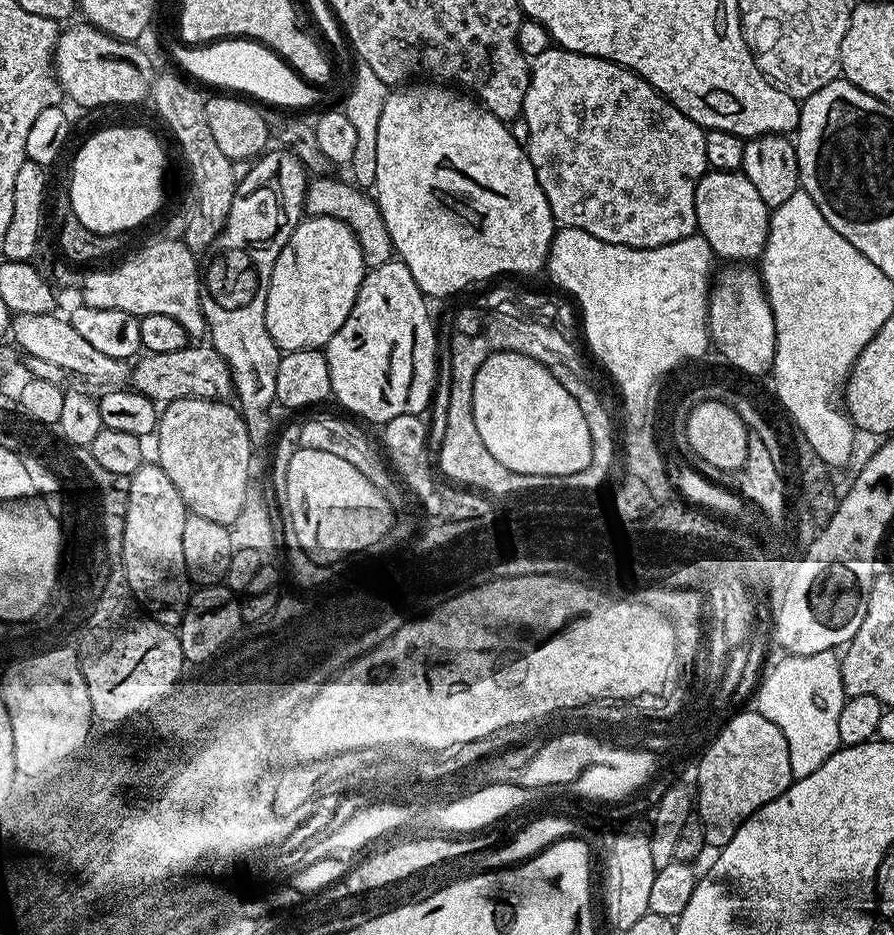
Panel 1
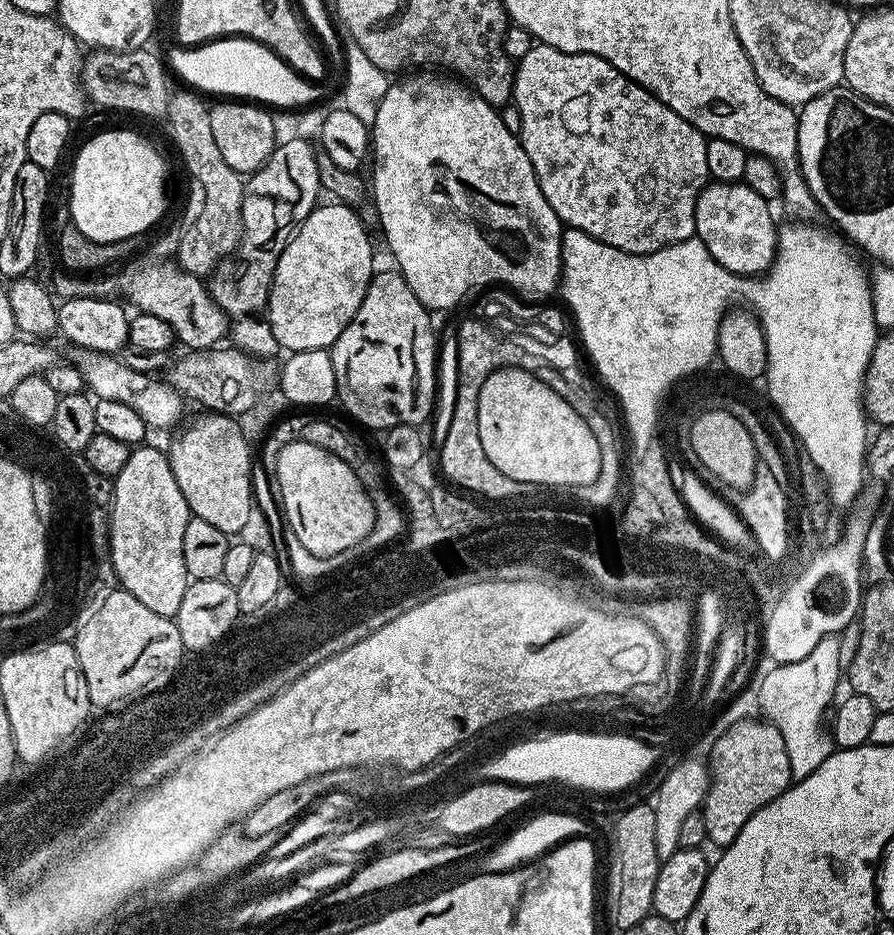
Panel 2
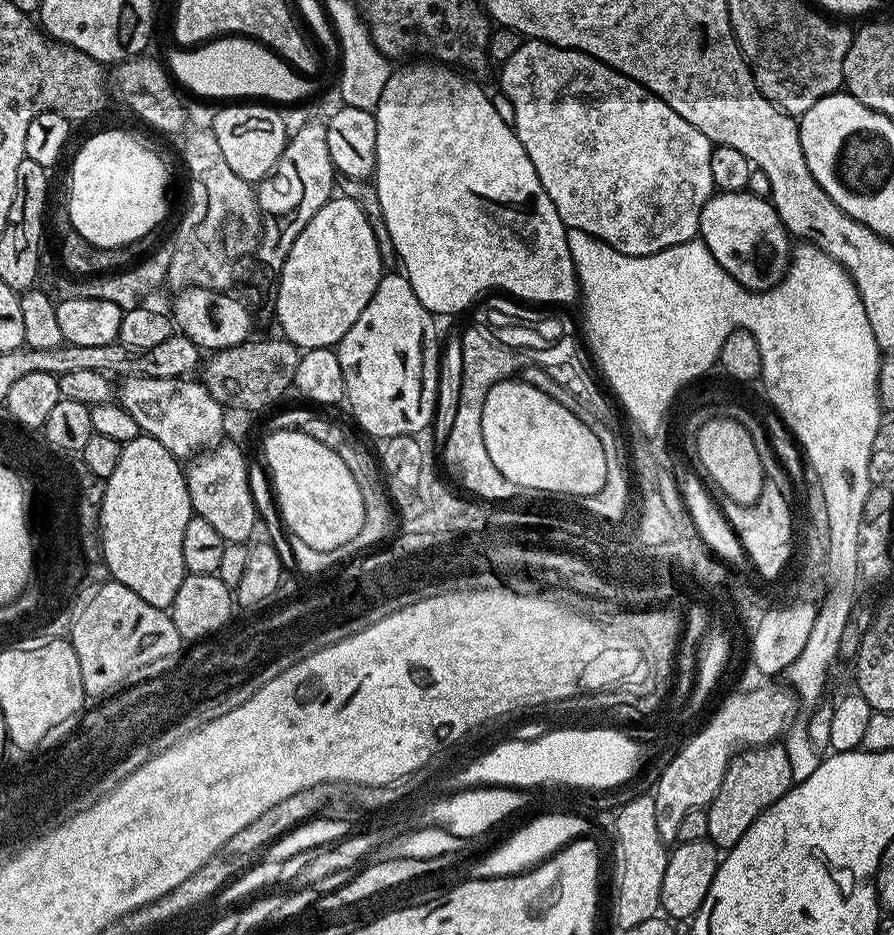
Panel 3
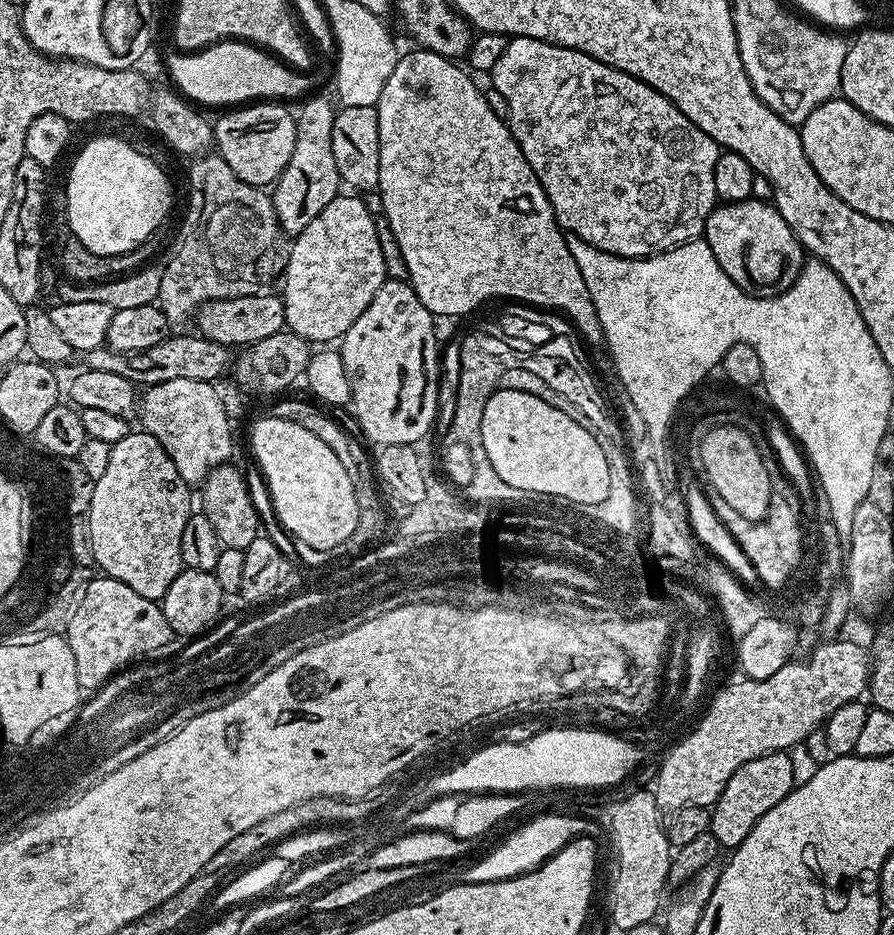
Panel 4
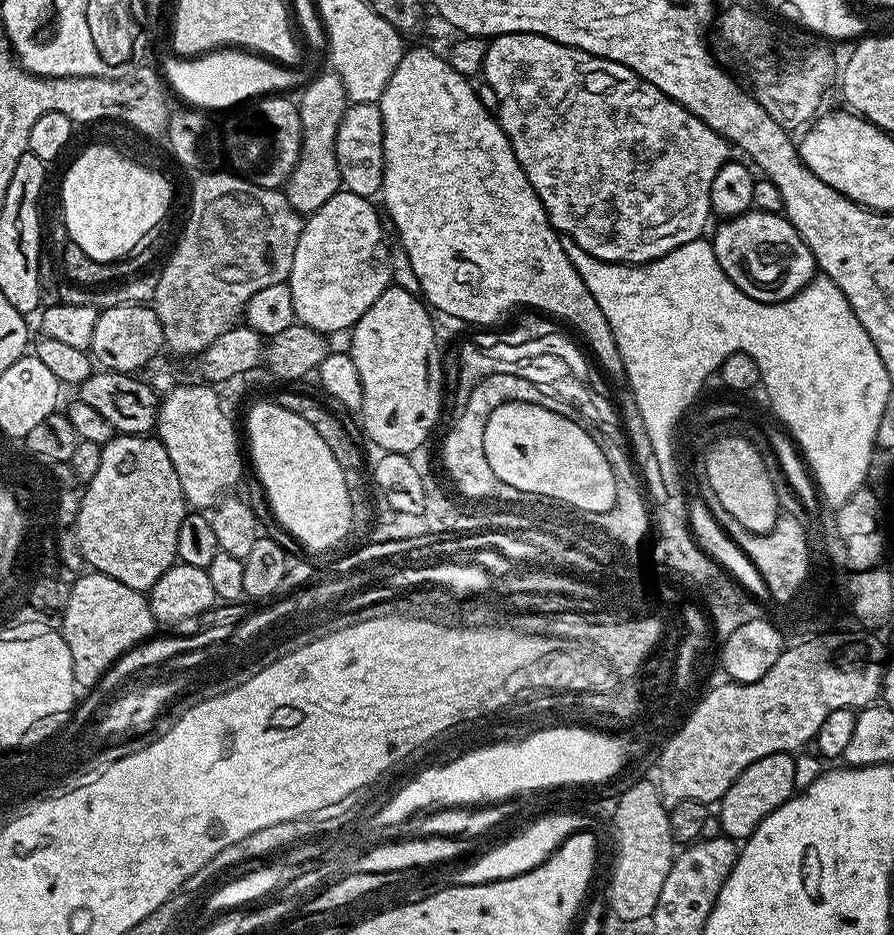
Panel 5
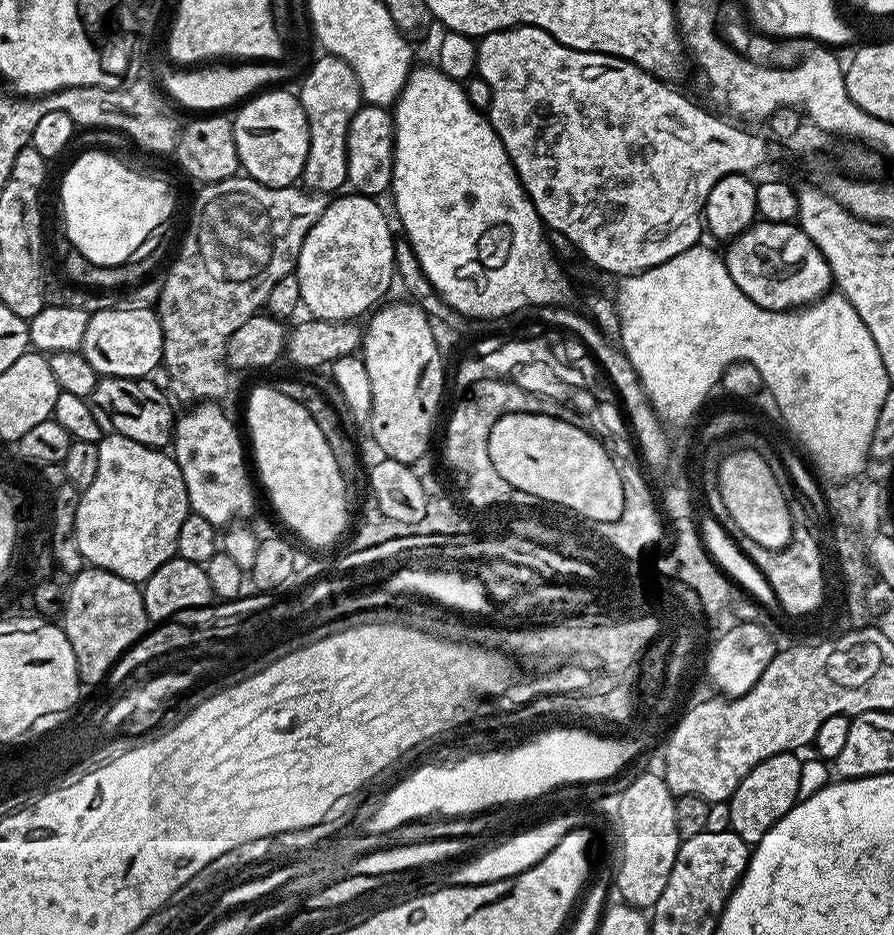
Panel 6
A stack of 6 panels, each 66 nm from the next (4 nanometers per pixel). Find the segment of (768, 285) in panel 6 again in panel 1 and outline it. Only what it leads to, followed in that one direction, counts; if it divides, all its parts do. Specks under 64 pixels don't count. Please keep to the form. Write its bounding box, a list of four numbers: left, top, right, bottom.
[694,171,770,262]

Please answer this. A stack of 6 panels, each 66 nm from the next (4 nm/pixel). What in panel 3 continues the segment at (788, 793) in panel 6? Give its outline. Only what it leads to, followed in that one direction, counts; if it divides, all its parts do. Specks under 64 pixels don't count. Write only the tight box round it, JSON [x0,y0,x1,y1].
[706,743,794,850]

